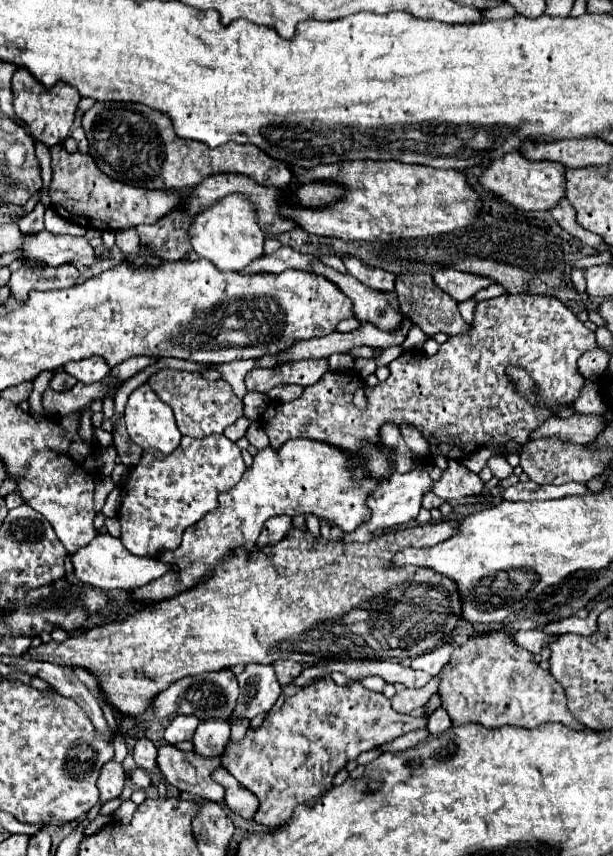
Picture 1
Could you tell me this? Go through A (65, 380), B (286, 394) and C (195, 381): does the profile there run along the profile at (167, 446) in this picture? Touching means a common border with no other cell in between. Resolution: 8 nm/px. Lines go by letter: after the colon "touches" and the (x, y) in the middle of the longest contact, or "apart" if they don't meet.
A: apart
B: apart
C: touches (168, 406)

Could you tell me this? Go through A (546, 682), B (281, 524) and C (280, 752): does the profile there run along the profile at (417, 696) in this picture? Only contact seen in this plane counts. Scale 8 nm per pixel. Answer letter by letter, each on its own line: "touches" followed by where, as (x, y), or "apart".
A: touches (439, 683)
B: apart
C: touches (395, 710)

